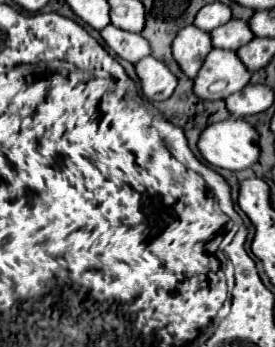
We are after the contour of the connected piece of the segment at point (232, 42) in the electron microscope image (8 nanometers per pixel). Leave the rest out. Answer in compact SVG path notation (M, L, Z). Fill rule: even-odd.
M234 18L228 24L212 30L210 36L212 36L212 48L232 50L232 52L236 52L240 46L244 46L246 42L250 42L254 38L248 22L234 20Z

